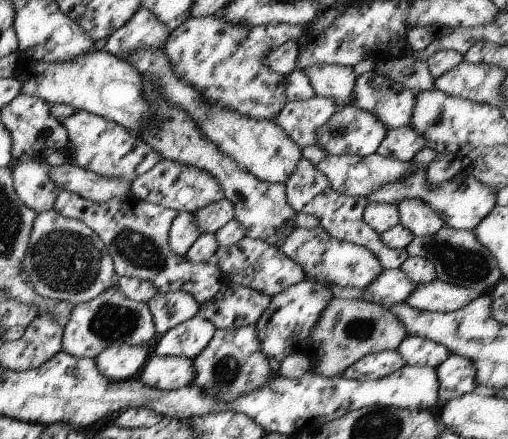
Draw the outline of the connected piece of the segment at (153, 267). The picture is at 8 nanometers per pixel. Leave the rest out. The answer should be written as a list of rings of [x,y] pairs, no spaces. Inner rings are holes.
[[[59,190],[53,210],[67,218],[78,219],[98,235],[112,259],[117,277],[135,277],[150,281],[158,293],[185,291],[198,305],[210,301],[224,280],[216,263],[190,263],[184,256],[174,255],[167,242],[167,233],[176,210],[128,197],[112,197],[106,203],[94,203],[68,190]]]

